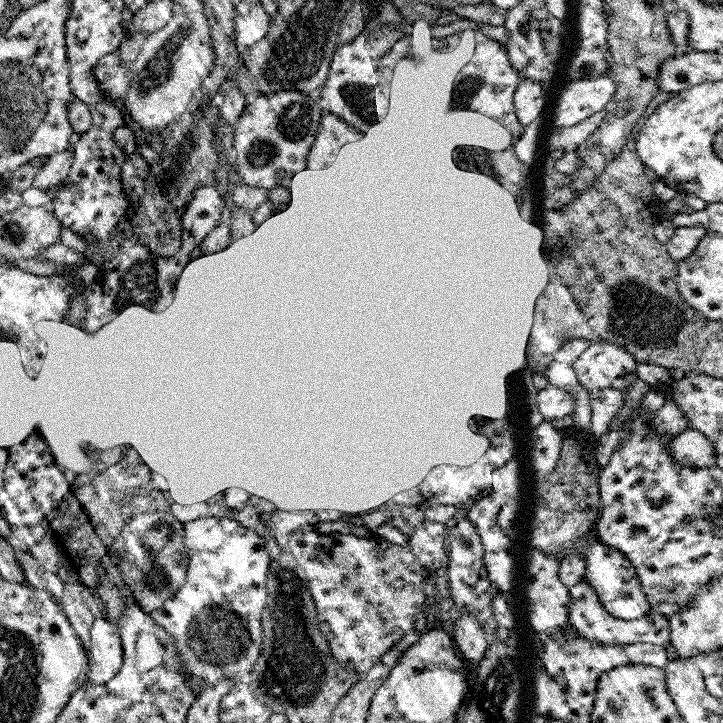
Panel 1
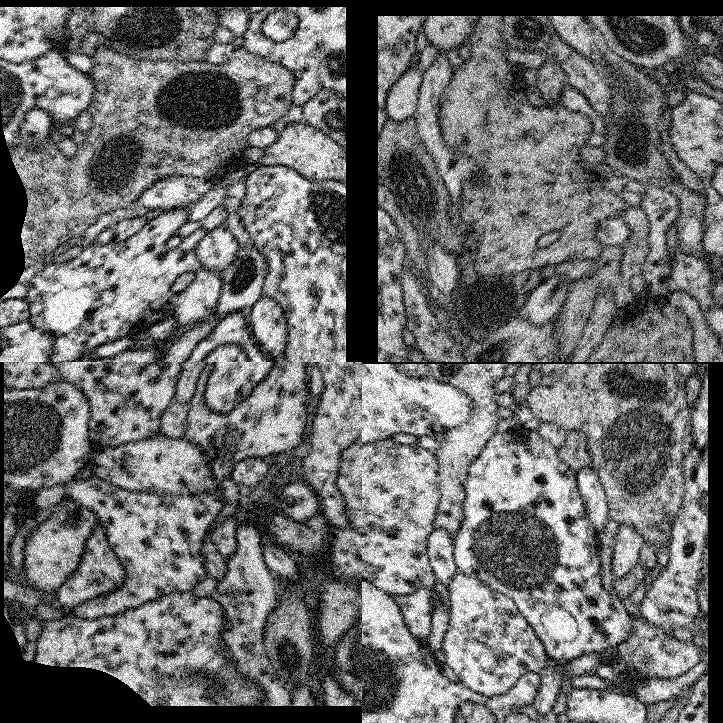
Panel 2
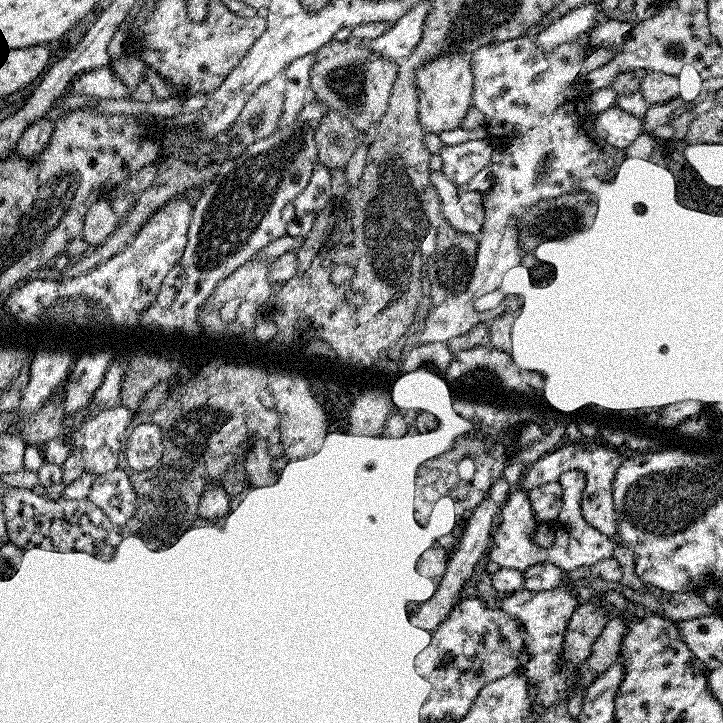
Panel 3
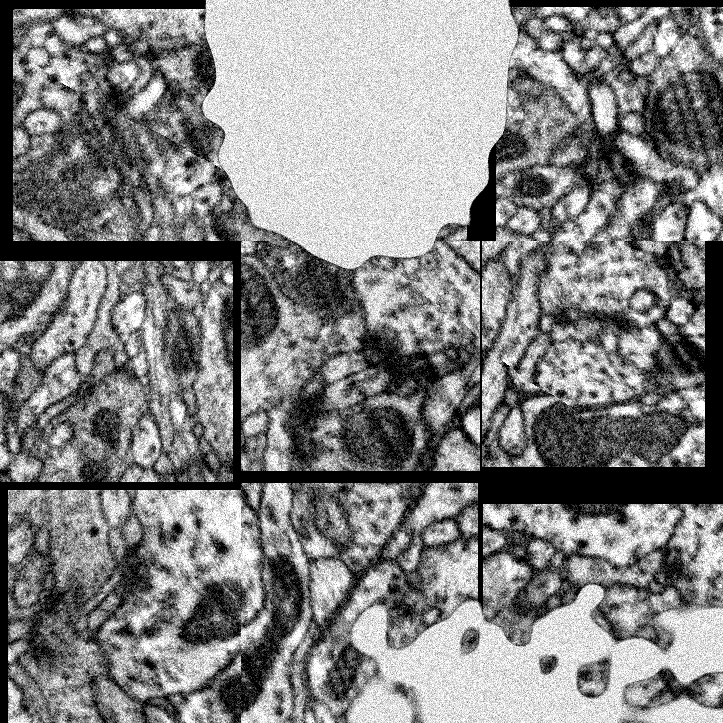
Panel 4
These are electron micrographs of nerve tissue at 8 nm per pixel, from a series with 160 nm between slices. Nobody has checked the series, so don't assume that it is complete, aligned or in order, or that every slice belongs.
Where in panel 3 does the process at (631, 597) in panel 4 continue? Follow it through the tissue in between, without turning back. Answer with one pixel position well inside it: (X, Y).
(707, 637)

